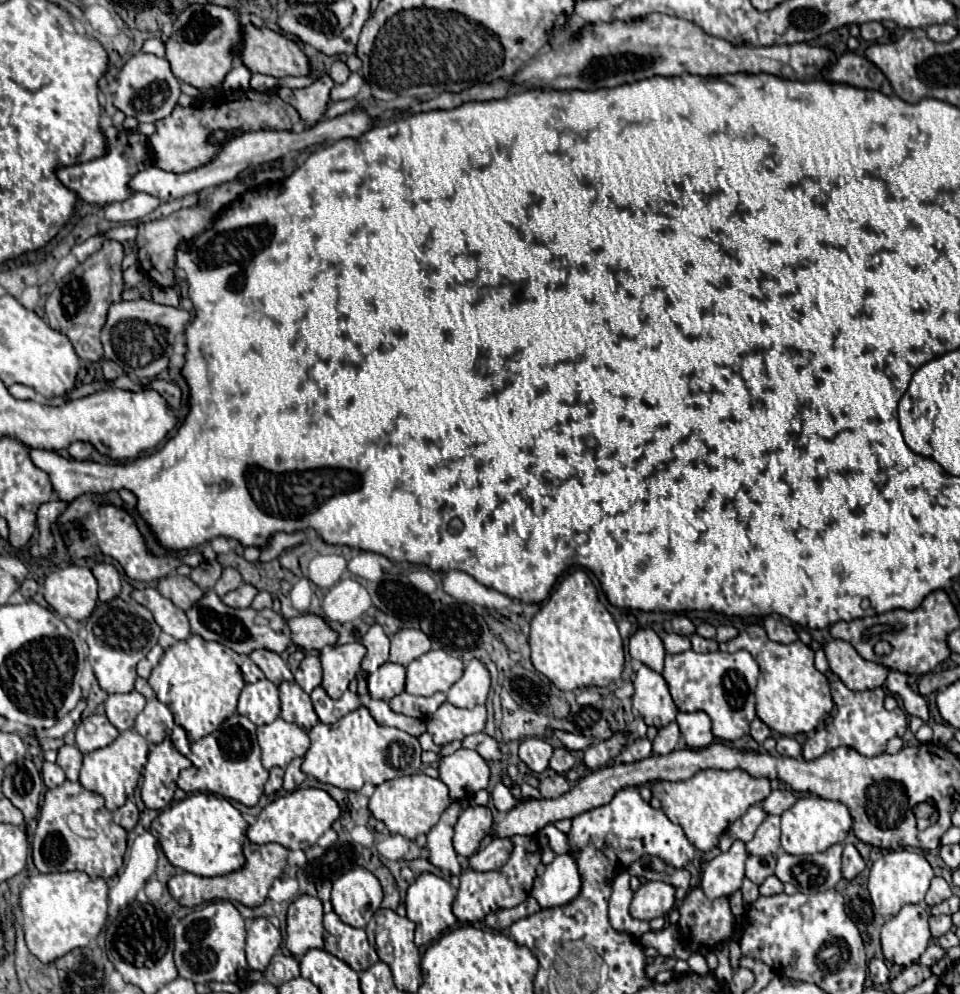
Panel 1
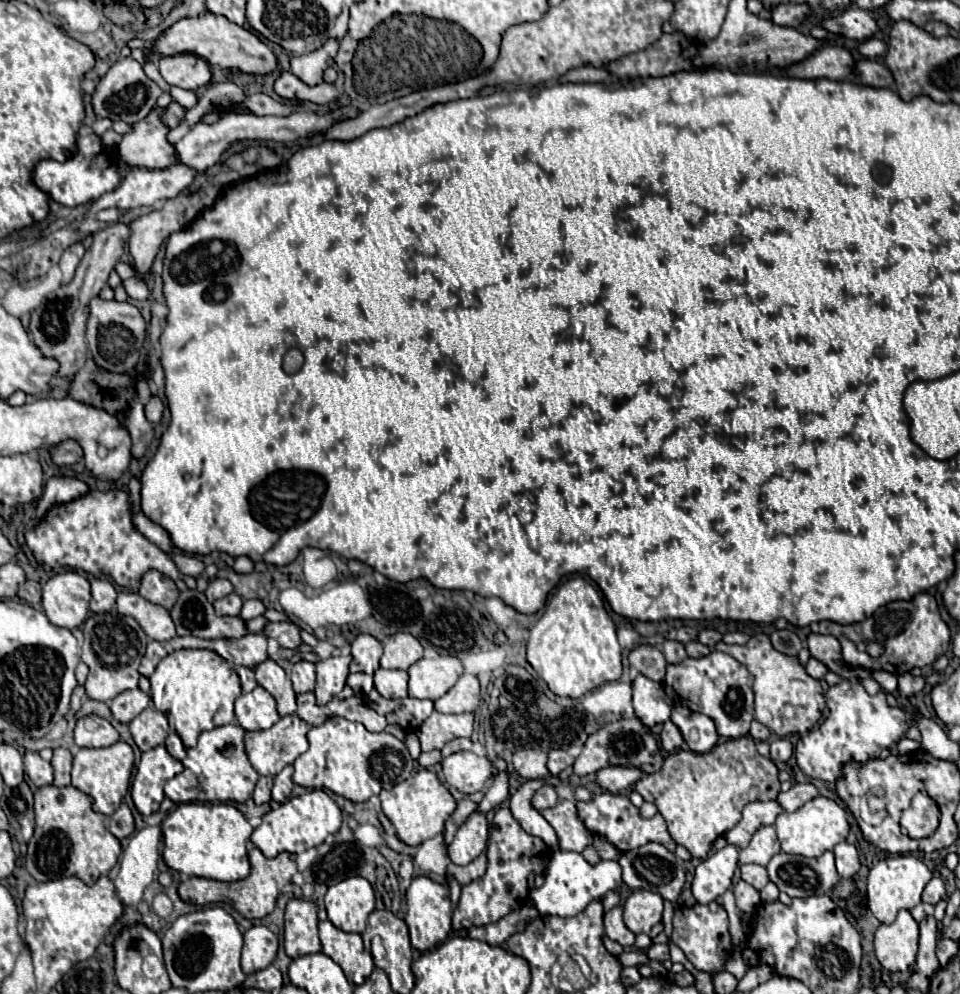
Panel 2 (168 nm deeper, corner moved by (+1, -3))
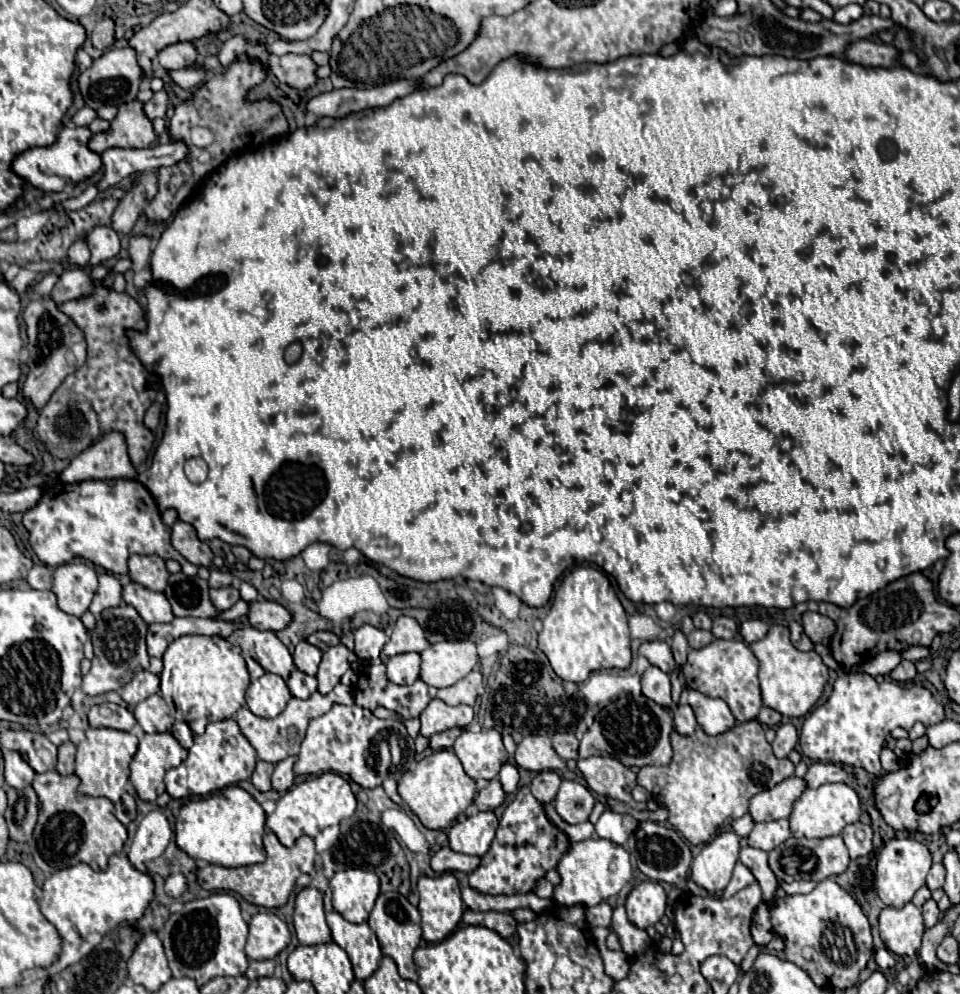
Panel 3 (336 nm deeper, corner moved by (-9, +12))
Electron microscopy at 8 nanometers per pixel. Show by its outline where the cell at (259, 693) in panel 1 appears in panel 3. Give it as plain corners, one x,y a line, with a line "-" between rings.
266,672
264,676
260,676
260,680
250,682
246,690
246,704
260,718
278,716
286,708
290,698
292,694
286,682
272,672

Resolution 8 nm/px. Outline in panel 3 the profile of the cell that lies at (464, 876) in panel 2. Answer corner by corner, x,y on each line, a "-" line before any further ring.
440,848
434,856
432,856
432,868
436,872
474,872
480,864
480,858
478,856
466,856
466,854
460,854
460,852
454,852
452,848

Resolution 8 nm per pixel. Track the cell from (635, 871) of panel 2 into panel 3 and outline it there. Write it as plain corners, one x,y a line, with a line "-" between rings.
642,822
640,828
628,838
624,848
630,850
630,856
636,862
638,870
646,874
650,880
668,882
674,886
684,884
690,864
692,864
692,854
686,840
674,828
666,824
658,824
658,822

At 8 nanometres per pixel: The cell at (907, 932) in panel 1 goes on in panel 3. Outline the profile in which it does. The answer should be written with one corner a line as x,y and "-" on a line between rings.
912,902
902,908
884,908
880,914
880,938
898,956
914,958
924,934
922,912

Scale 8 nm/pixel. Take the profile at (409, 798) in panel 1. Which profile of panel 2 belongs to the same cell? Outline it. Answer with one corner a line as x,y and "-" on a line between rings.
420,769
414,777
398,783
392,791
382,791
380,801
384,815
392,821
398,837
406,845
420,845
422,841
444,833
444,823
456,809
456,799
440,781
440,777
430,769

